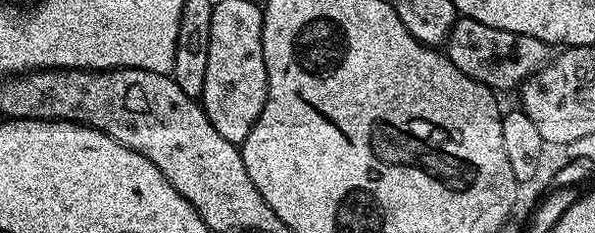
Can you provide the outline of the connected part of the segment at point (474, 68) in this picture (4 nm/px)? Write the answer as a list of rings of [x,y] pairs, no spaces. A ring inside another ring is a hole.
[[[466,16],[456,17],[451,35],[445,43],[447,58],[465,76],[483,82],[491,90],[502,92],[522,87],[531,75],[535,74],[549,61],[548,43],[537,40],[533,36],[525,36],[517,32],[505,32],[501,28],[489,28],[489,24],[481,24],[481,20]]]

